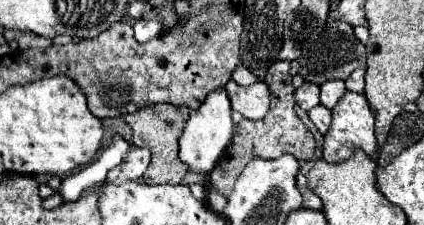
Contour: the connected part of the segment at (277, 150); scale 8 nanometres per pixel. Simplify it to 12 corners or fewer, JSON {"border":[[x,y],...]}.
{"border":[[288,61],[264,79],[270,111],[242,119],[208,179],[228,197],[254,159],[310,161],[314,135],[294,111]]}

